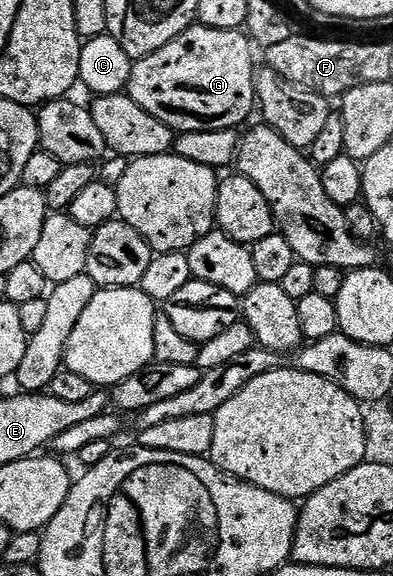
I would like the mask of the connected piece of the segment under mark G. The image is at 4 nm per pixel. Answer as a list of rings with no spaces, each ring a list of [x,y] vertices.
[[[192,25],[177,36],[169,45],[157,49],[149,57],[138,60],[132,66],[131,79],[127,82],[126,94],[141,109],[145,109],[157,121],[169,125],[172,131],[230,131],[242,128],[242,123],[256,110],[255,81],[257,66],[253,43],[242,30],[222,31],[202,25]]]

